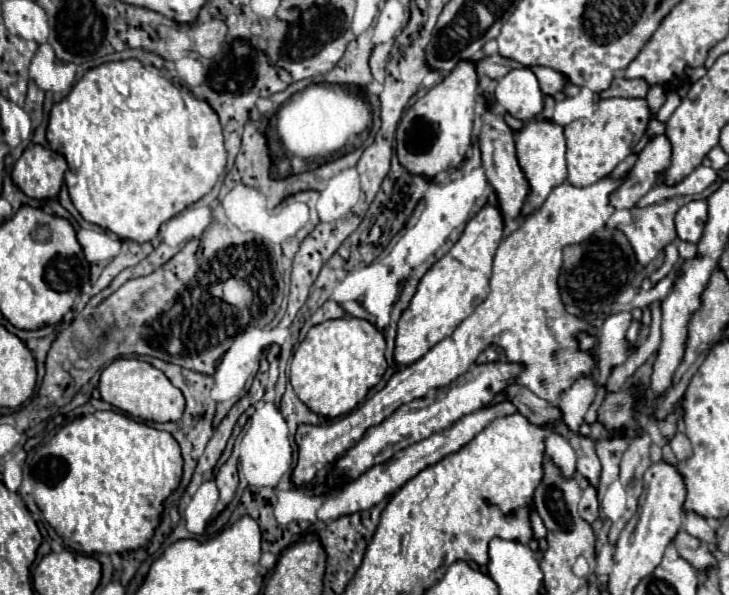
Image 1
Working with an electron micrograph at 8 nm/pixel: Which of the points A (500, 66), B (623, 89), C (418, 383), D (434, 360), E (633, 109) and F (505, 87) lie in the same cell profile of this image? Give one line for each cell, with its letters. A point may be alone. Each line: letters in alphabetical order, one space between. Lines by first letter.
A
B
C D
E
F

